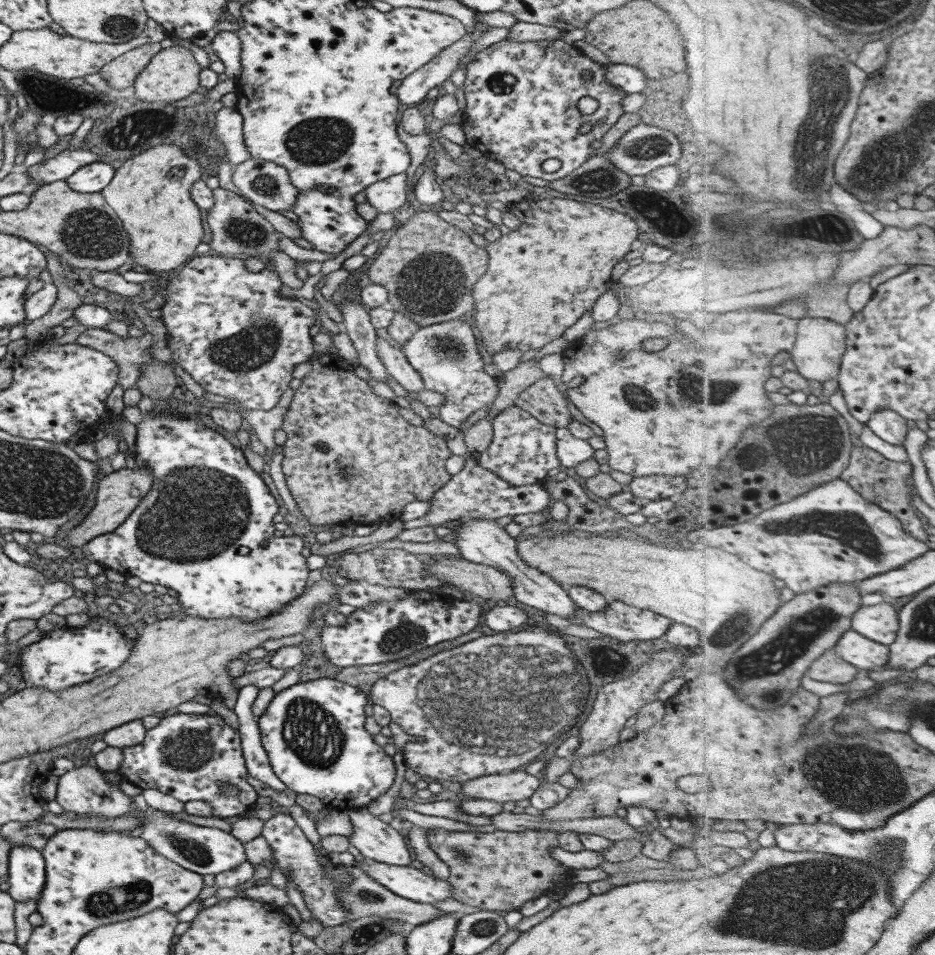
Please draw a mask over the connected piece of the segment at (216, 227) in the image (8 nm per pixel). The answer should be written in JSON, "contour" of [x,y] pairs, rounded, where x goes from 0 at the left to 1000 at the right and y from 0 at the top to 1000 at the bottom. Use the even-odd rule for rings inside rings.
{"contour":[[[233,196],[228,199],[229,216],[220,224],[220,235],[227,243],[226,265],[231,268],[245,268],[259,273],[270,269],[286,268],[299,262],[297,243],[291,235],[276,224],[270,215],[252,201]]]}

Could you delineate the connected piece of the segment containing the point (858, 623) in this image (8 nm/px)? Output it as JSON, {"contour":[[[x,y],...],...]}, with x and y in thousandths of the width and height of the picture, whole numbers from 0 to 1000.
{"contour":[[[952,629],[922,636],[913,644],[913,661],[943,674],[954,675],[964,662],[964,640]]]}

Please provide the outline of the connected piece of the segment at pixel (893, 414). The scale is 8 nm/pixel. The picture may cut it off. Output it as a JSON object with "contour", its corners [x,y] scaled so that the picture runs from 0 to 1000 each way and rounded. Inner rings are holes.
{"contour":[[[947,427],[935,434],[934,439],[927,444],[937,454],[958,467],[967,467],[967,463],[971,461],[971,452],[973,452],[971,439],[957,429]]]}

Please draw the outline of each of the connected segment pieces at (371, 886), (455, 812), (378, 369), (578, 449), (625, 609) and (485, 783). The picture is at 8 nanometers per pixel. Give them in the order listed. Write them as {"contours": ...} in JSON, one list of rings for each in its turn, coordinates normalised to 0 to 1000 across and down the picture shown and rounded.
{"contours":[[[[373,907],[369,909],[369,913],[378,915],[378,923],[371,930],[364,931],[360,936],[363,936],[363,945],[367,947],[367,951],[373,953],[371,965],[387,961],[388,959],[406,959],[427,962],[430,965],[436,966],[441,972],[448,968],[453,968],[460,962],[464,963],[464,961],[468,961],[468,958],[475,956],[463,947],[446,946],[417,934],[412,928],[404,926],[397,917],[388,913],[386,908]]],[[[434,837],[432,839],[435,846],[449,850],[449,852],[458,852],[458,854],[471,854],[471,857],[483,857],[483,859],[490,859],[490,861],[497,862],[504,865],[518,865],[525,864],[526,859],[523,854],[507,854],[494,848],[491,840],[488,839],[465,839],[461,841],[445,841],[441,837]]],[[[365,314],[366,345],[371,348],[383,369],[385,383],[393,385],[406,400],[415,396],[413,382],[409,382],[404,372],[404,358],[401,341],[397,338],[394,323],[376,314]]],[[[595,448],[594,470],[600,489],[615,489],[635,477],[635,470],[622,460],[616,459],[609,448]]],[[[655,629],[642,641],[631,641],[618,636],[606,648],[661,670],[702,669],[708,667],[720,652],[720,649],[711,645],[665,629]]],[[[561,807],[543,808],[496,818],[493,827],[503,837],[540,841],[567,836],[578,822],[579,818],[573,813]]]]}

